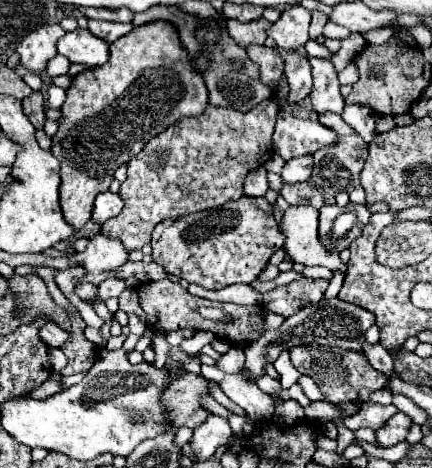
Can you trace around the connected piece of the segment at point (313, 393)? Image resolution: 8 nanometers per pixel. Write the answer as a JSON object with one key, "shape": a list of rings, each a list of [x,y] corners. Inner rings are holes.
{"shape":[[[300,376],[296,382],[302,386],[304,394],[306,394],[312,402],[314,402],[314,400],[326,400],[326,398],[322,398],[322,392],[318,390],[318,386],[316,386],[308,376]]]}

